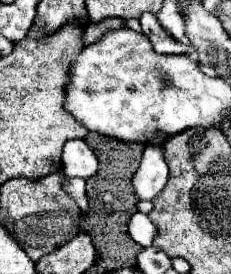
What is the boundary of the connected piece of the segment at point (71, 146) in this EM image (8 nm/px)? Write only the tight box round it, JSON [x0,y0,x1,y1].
[62,140,98,178]

